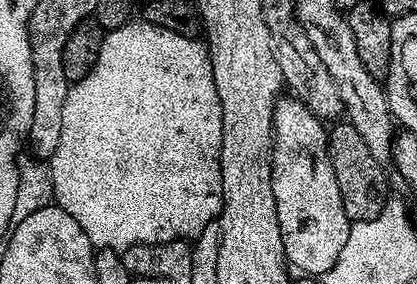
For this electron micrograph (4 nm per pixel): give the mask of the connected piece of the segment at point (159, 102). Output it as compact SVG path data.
M130 20L125 26L108 31L99 48L95 64L79 81L72 83L67 92L67 104L63 104L63 132L59 135L59 148L47 160L50 180L53 185L52 201L67 216L75 219L75 224L87 232L87 240L97 250L123 252L132 246L193 240L207 228L207 224L217 222L221 212L221 137L223 136L223 116L219 104L219 92L215 92L215 76L211 76L209 47L197 38L188 38L167 28L153 26L144 20Z

